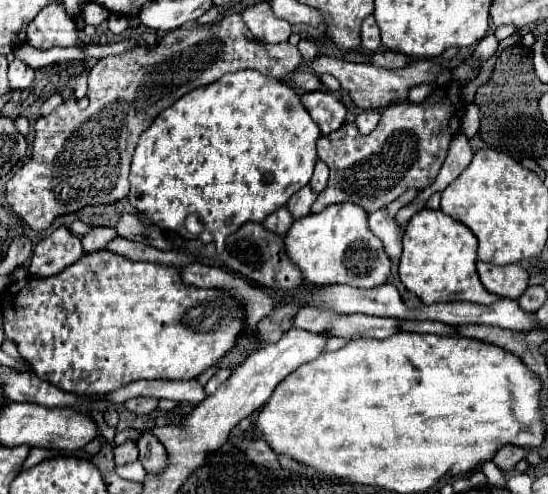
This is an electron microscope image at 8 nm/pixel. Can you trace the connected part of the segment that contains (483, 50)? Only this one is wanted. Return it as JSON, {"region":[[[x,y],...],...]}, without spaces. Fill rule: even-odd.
{"region":[[[488,33],[474,49],[474,55],[480,59],[480,63],[484,63],[488,57],[492,57],[496,53],[496,47],[498,47],[498,39],[494,33]]]}

